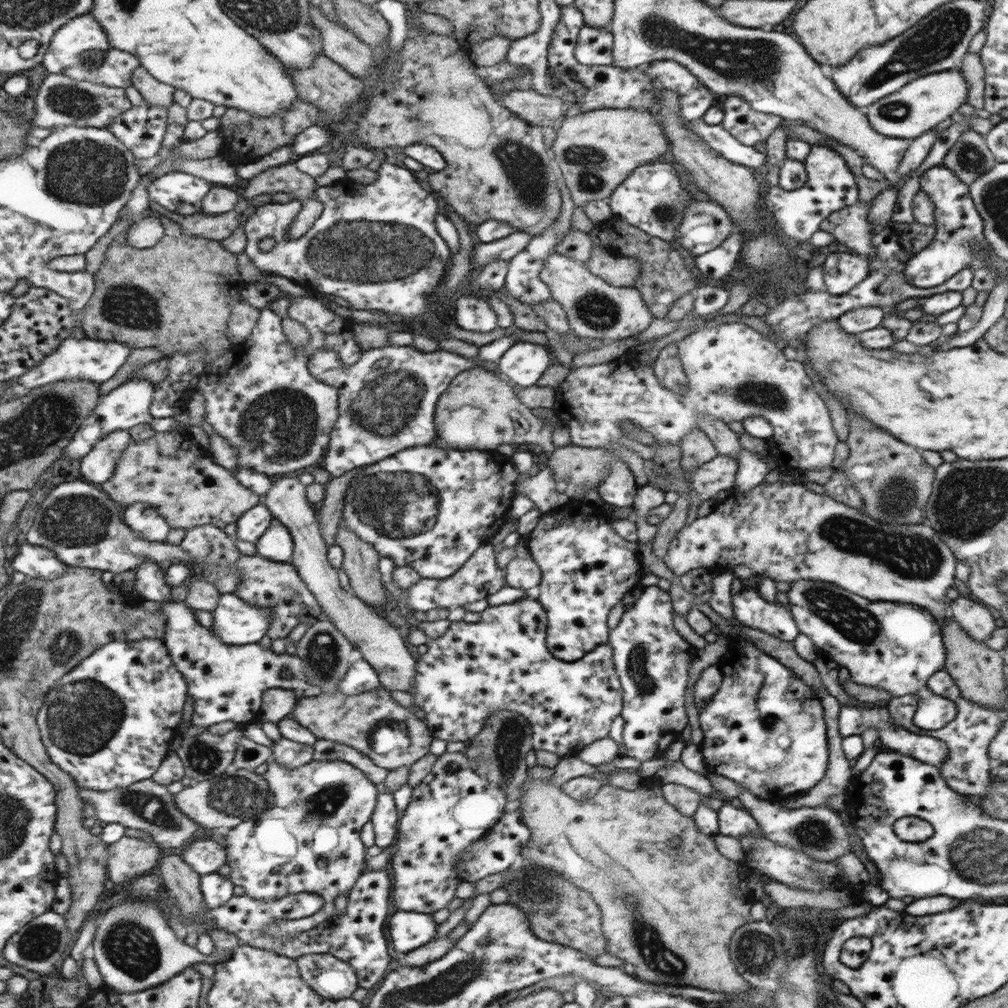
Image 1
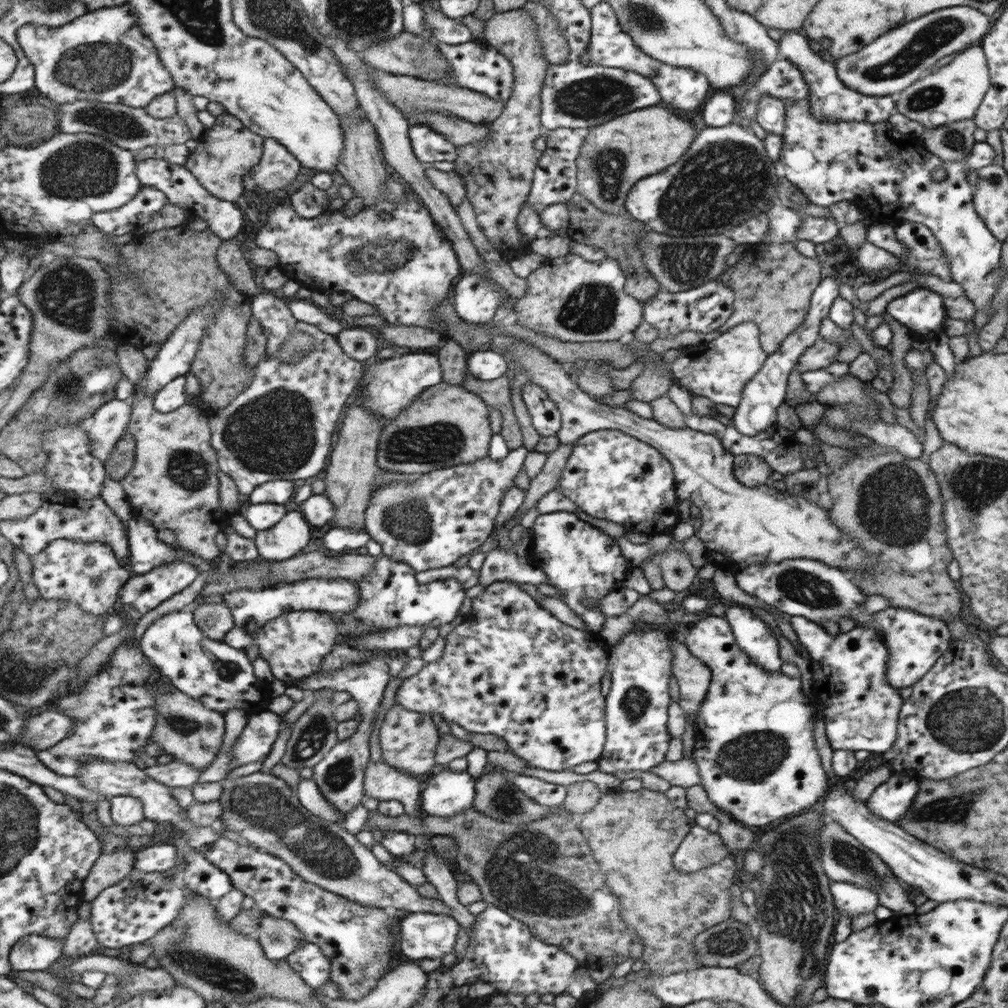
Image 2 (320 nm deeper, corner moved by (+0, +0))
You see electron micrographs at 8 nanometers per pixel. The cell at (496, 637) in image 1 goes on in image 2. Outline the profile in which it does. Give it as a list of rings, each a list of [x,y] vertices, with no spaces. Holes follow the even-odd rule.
[[[509,581],[495,582],[486,585],[483,592],[476,598],[471,599],[471,611],[466,621],[462,620],[454,623],[452,630],[444,638],[442,644],[442,655],[432,662],[425,662],[419,672],[405,678],[395,691],[394,702],[399,703],[405,710],[409,709],[418,713],[435,714],[439,713],[443,721],[454,722],[465,729],[466,732],[475,734],[495,734],[497,738],[505,741],[510,753],[517,758],[524,760],[528,766],[541,768],[541,770],[571,769],[582,762],[596,760],[603,754],[603,742],[606,739],[606,723],[603,722],[603,696],[599,692],[599,678],[605,674],[605,664],[607,664],[607,644],[599,634],[589,634],[589,632],[566,626],[553,618],[545,608],[541,608],[536,600],[530,598],[525,592],[517,588],[517,583]]]

